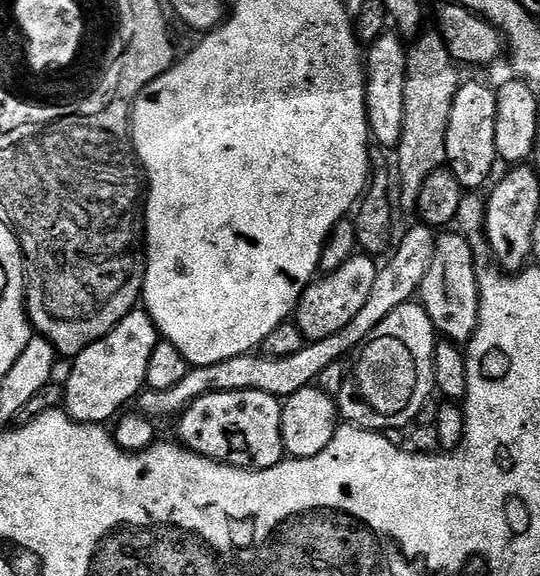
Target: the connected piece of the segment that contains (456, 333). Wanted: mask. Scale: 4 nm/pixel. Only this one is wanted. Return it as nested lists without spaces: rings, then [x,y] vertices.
[[[444,231],[437,236],[432,247],[432,258],[426,271],[426,279],[422,279],[418,294],[419,304],[430,315],[437,334],[441,338],[457,343],[472,340],[478,327],[478,311],[480,310],[480,292],[478,291],[478,264],[472,254],[473,244],[459,231]]]

